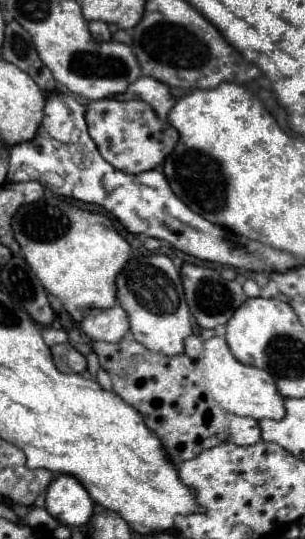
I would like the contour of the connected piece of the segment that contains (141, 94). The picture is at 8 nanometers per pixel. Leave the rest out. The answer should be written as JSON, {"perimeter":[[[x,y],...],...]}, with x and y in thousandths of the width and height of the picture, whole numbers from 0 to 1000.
{"perimeter":[[[456,143],[449,150],[436,150],[416,169],[403,169],[397,176],[364,176],[364,184],[462,184],[475,191],[489,191],[489,199],[502,199],[502,206],[515,210],[515,217],[528,224],[548,224],[548,213],[561,206],[561,199],[574,195],[574,180],[554,173],[554,161],[534,154],[515,154],[515,147],[489,147],[489,143]]]}

